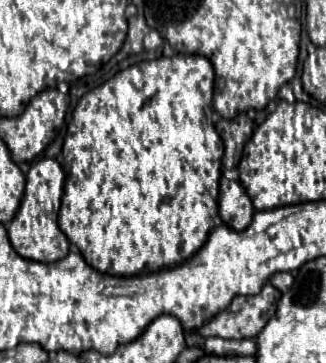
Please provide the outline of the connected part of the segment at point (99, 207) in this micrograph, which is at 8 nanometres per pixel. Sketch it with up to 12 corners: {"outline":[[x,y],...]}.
{"outline":[[203,55],[141,61],[67,127],[59,229],[101,273],[189,259],[223,141]]}

